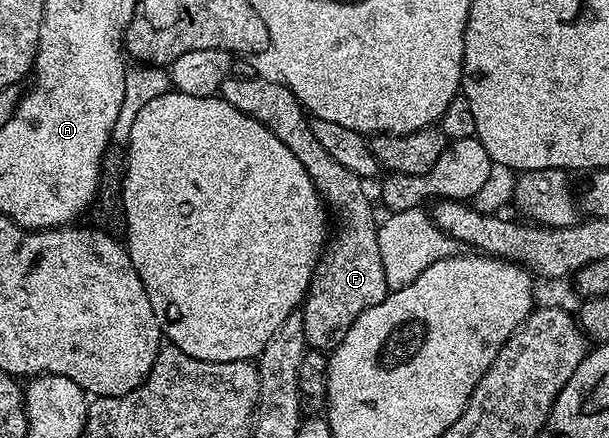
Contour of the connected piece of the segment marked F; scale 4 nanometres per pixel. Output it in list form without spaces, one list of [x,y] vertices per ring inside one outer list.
[[[231,76],[223,83],[221,98],[229,102],[229,106],[241,110],[241,114],[261,122],[261,126],[268,128],[274,136],[281,138],[281,142],[285,142],[285,146],[289,146],[289,150],[293,150],[293,158],[305,166],[320,197],[333,213],[334,223],[335,220],[339,223],[339,236],[330,237],[301,305],[308,349],[329,354],[343,341],[345,334],[349,334],[349,326],[353,326],[353,322],[357,322],[365,310],[377,306],[387,297],[389,289],[384,263],[381,262],[380,247],[377,246],[377,218],[375,220],[375,212],[363,193],[364,181],[345,170],[345,166],[341,166],[341,162],[332,158],[325,151],[325,146],[317,142],[303,105],[286,84],[275,80]]]

